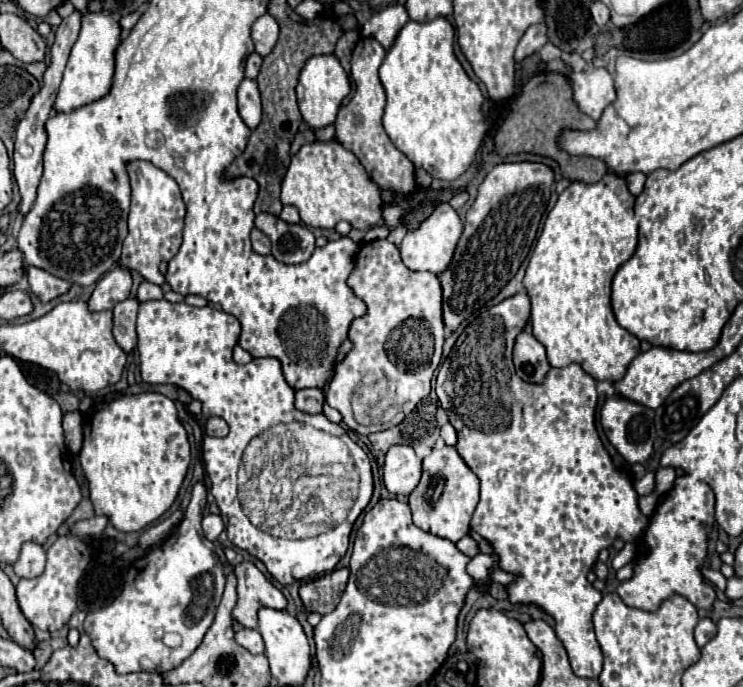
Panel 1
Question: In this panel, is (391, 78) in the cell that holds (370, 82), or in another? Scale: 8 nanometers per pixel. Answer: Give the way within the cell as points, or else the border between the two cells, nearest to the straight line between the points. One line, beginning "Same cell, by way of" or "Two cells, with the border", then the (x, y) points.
Two cells, with the border (386, 50), (386, 56), (379, 68), (380, 81), (384, 86), (387, 97), (386, 108), (383, 114), (383, 126), (392, 143), (406, 157)

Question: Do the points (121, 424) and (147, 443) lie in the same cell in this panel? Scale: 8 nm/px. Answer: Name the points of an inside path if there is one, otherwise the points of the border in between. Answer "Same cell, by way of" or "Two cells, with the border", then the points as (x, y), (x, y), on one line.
Same cell, by way of (134, 433)

